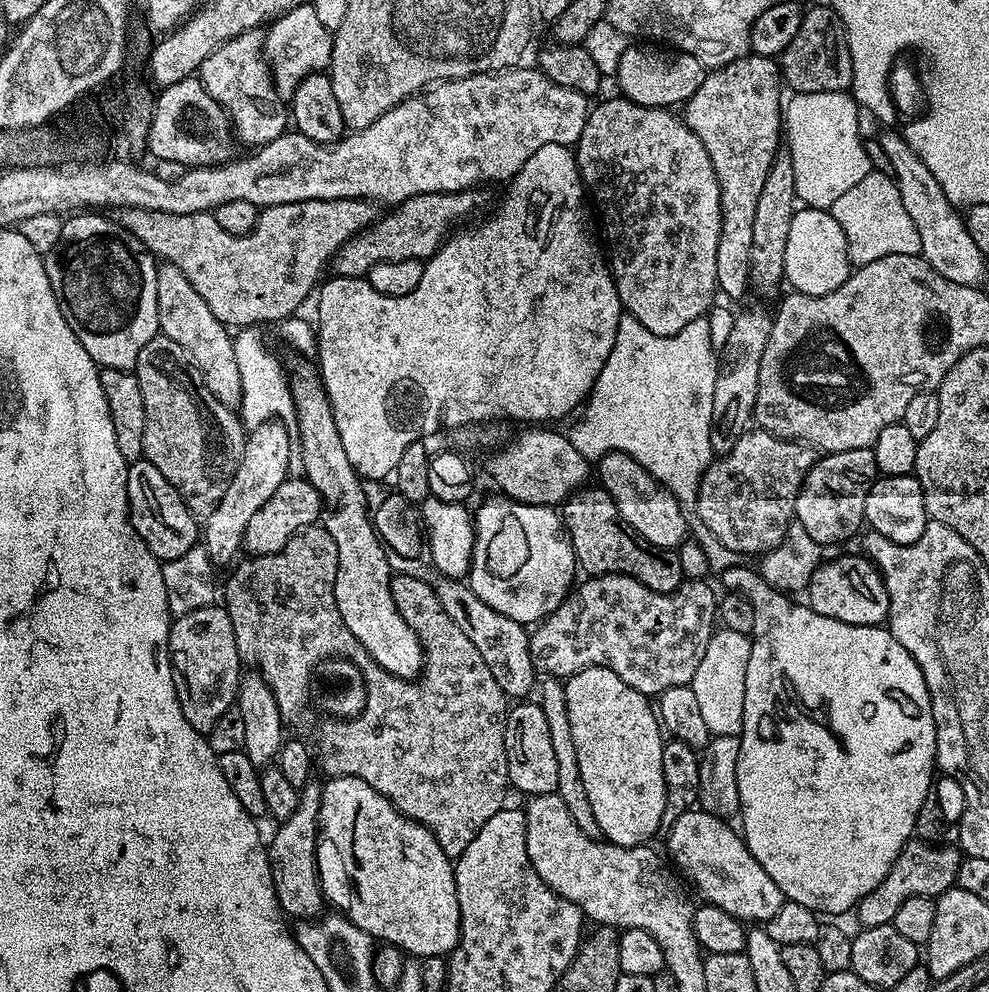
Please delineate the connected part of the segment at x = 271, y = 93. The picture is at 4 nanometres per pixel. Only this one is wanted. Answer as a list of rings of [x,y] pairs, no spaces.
[[[260,28],[238,34],[215,48],[206,62],[202,62],[198,78],[204,83],[210,98],[224,107],[239,143],[241,140],[251,146],[269,144],[274,138],[284,135],[289,127],[290,112],[272,85],[272,73],[264,58],[264,32]]]

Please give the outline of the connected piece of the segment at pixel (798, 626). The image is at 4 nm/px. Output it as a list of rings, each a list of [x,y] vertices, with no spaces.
[[[741,562],[730,566],[718,576],[724,590],[738,590],[739,595],[751,600],[754,606],[750,660],[746,665],[745,712],[739,735],[740,749],[736,771],[740,799],[739,827],[750,854],[754,854],[754,858],[758,858],[758,866],[762,866],[762,870],[766,870],[766,874],[774,878],[785,901],[798,902],[817,914],[851,913],[860,900],[866,898],[866,894],[870,894],[870,890],[874,890],[874,886],[878,886],[882,878],[886,878],[898,854],[902,854],[904,847],[913,839],[918,810],[922,810],[922,802],[926,802],[926,798],[933,791],[932,772],[937,771],[936,727],[930,690],[910,650],[906,650],[906,646],[902,646],[902,642],[898,642],[898,638],[894,638],[894,634],[889,632],[887,627],[874,624],[858,626],[838,622],[838,618],[826,618],[808,607],[807,603],[795,604],[791,595],[772,588],[755,567],[747,568],[746,564]]]

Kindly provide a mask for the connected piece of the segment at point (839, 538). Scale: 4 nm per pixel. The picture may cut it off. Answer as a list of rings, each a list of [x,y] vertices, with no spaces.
[[[871,448],[821,455],[800,488],[794,520],[823,546],[846,543],[856,531],[859,533],[865,527],[866,494],[870,494],[870,486],[877,476],[876,459]]]

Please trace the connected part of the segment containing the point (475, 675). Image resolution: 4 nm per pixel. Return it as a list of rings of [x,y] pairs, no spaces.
[[[322,526],[303,528],[300,533],[290,538],[290,542],[286,542],[286,546],[280,552],[269,556],[241,559],[232,570],[232,577],[229,578],[228,585],[225,588],[223,585],[222,588],[222,604],[228,609],[230,622],[234,626],[234,642],[238,646],[238,654],[245,665],[256,664],[255,671],[263,676],[270,686],[270,690],[274,694],[274,702],[278,702],[280,717],[284,719],[285,725],[292,726],[299,720],[307,718],[308,704],[310,708],[310,701],[313,699],[312,672],[310,670],[315,669],[320,661],[332,657],[350,660],[360,667],[360,672],[364,675],[364,685],[368,688],[368,701],[364,709],[356,716],[325,719],[323,721],[325,724],[320,728],[320,741],[317,742],[315,751],[318,753],[319,769],[321,766],[326,774],[325,777],[353,776],[362,778],[362,782],[366,782],[366,786],[378,790],[378,794],[385,796],[402,815],[426,825],[449,858],[460,856],[462,850],[466,850],[466,846],[470,846],[470,842],[474,842],[474,834],[478,834],[478,830],[482,830],[482,826],[486,826],[486,822],[490,822],[490,818],[494,818],[494,814],[498,814],[498,810],[505,807],[507,800],[504,799],[507,798],[508,792],[510,793],[508,759],[504,741],[504,723],[508,721],[510,700],[505,696],[502,686],[498,686],[498,682],[494,682],[494,674],[490,674],[490,666],[486,666],[486,662],[482,658],[482,654],[478,654],[474,642],[470,642],[470,638],[466,638],[463,630],[454,623],[454,618],[450,618],[450,614],[446,614],[446,610],[442,610],[442,602],[438,602],[435,587],[431,583],[427,584],[420,576],[397,575],[392,582],[392,593],[397,601],[396,608],[402,614],[402,618],[406,618],[410,630],[414,630],[424,651],[422,675],[413,682],[399,680],[397,676],[391,676],[389,672],[378,667],[367,654],[362,654],[360,643],[356,641],[354,634],[350,634],[350,630],[346,630],[346,626],[338,614],[338,606],[334,598],[334,582],[338,574],[338,546],[334,546],[334,538],[330,538],[330,534]]]

